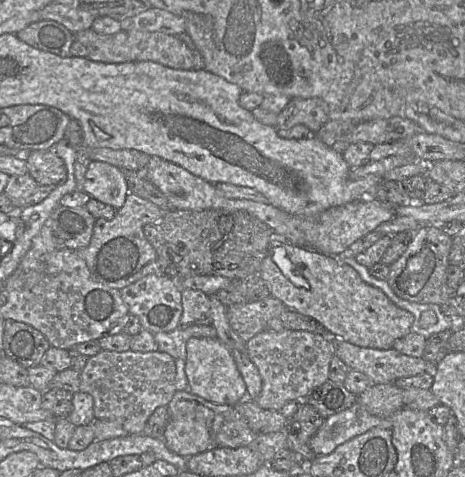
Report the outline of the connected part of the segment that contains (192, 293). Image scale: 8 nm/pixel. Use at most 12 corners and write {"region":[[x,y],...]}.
{"region":[[182,289],[180,326],[212,325],[210,298]]}

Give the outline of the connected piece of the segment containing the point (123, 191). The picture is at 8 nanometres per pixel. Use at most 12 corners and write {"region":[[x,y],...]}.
{"region":[[88,162],[83,192],[118,211],[128,195],[124,172]]}

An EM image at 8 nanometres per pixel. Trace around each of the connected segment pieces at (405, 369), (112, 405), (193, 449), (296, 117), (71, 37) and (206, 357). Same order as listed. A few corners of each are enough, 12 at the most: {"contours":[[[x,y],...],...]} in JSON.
{"contours":[[[330,337],[332,352],[373,384],[431,370],[422,357]],[[100,350],[80,372],[94,419],[142,434],[176,391],[175,359]],[[179,402],[164,433],[185,458],[212,450],[212,412]],[[293,98],[275,128],[305,125],[317,132],[329,120],[320,98]],[[53,20],[34,22],[15,35],[34,48],[71,56],[71,31]],[[216,337],[186,345],[188,390],[218,405],[247,398],[228,348]]]}

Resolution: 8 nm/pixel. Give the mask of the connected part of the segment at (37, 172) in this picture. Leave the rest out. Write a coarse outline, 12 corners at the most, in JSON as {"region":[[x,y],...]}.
{"region":[[53,149],[27,153],[28,174],[39,186],[67,180],[64,161]]}

